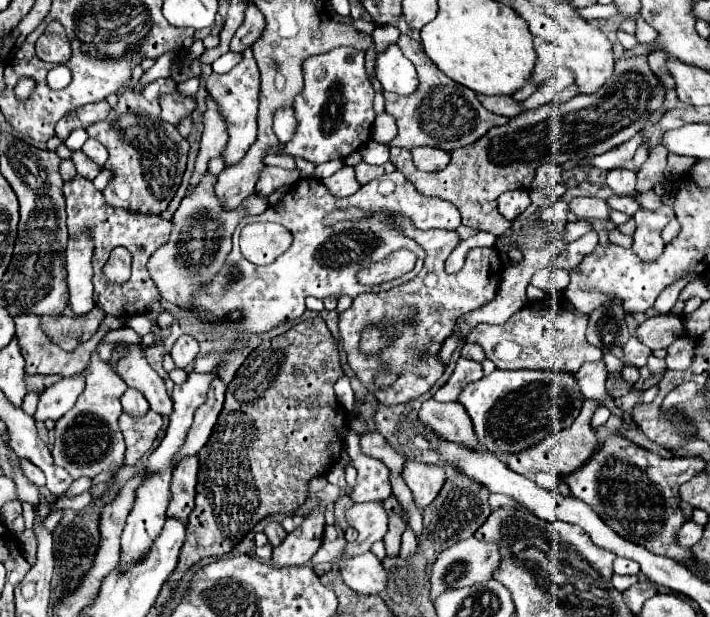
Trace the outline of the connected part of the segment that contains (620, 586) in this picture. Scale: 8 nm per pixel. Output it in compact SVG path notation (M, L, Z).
M613 574L611 578L611 584L619 590L619 592L625 592L629 586L633 586L637 582L637 576L619 576L619 574Z

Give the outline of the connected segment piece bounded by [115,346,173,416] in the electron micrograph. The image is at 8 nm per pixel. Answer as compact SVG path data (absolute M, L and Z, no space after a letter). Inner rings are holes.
M131 346L129 354L121 358L115 370L127 382L129 388L139 390L147 398L151 410L159 412L161 416L169 416L173 412L173 402L167 394L163 378L149 366L139 346Z

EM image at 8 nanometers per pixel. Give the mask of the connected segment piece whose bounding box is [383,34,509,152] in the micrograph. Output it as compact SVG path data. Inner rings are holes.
M405 34L399 36L397 40L401 52L413 60L417 68L417 78L419 86L413 94L409 96L397 96L392 92L383 92L385 98L385 112L397 120L397 136L391 140L391 146L401 146L401 148L417 148L417 146L435 146L445 152L453 152L457 148L469 146L477 142L487 130L493 126L503 126L509 122L509 118L499 116L483 108L483 104L477 100L477 94L449 76L445 76L425 54L421 44Z

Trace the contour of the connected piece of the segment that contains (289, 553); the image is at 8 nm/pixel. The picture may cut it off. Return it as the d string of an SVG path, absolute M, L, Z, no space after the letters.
M319 504L307 514L307 520L285 536L285 540L273 548L271 564L275 568L289 568L289 566L303 566L311 560L313 552L321 546L323 540L323 526L325 526L325 506Z

